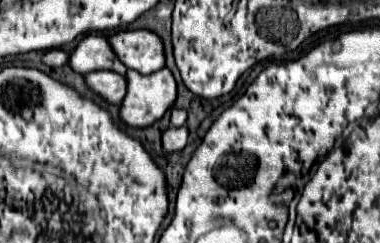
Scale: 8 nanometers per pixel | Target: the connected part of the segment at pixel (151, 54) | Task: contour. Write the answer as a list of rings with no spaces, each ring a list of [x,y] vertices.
[[[125,30],[109,36],[119,60],[141,74],[153,74],[165,66],[163,40],[151,30]]]

